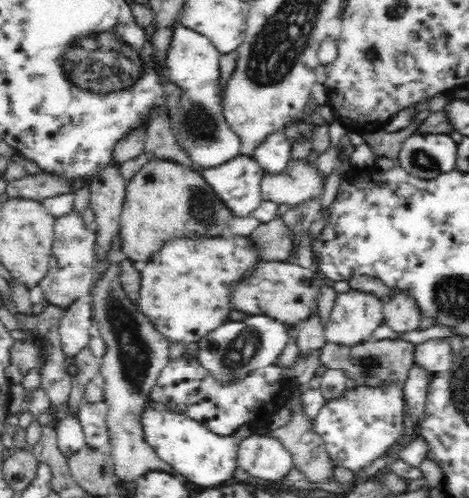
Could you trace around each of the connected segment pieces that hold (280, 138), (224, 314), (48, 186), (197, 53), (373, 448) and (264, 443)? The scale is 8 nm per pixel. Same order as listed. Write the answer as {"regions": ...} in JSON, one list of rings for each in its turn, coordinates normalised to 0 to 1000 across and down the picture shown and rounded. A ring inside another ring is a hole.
{"regions":[[[[597,261],[576,269],[537,315],[565,349],[597,349],[616,333],[618,305],[623,295],[610,287],[610,275]]],[[[405,472],[365,478],[348,486],[313,520],[296,544],[296,600],[292,620],[320,645],[320,653],[345,671],[365,691],[422,689],[446,667],[490,647],[490,627],[499,627],[497,586],[525,558],[537,554],[542,540],[561,526],[557,494],[533,472],[503,472],[478,478],[475,472]]],[[[94,345],[77,351],[55,349],[38,361],[17,365],[11,388],[21,398],[72,400],[75,404],[107,402],[126,390],[149,388],[151,367],[115,349]]],[[[392,50],[369,52],[352,127],[362,165],[388,173],[392,189],[375,209],[382,219],[362,237],[367,267],[382,281],[382,289],[405,307],[414,327],[426,331],[426,337],[416,339],[422,343],[478,329],[510,311],[510,279],[484,251],[473,225],[473,197],[467,197],[469,106],[437,68]]],[[[842,771],[789,779],[787,775],[763,775],[755,783],[733,791],[731,799],[704,803],[678,827],[670,839],[672,861],[691,882],[695,904],[708,934],[725,944],[753,948],[763,962],[763,952],[780,940],[793,938],[800,924],[810,920],[821,904],[842,890],[859,869],[861,783]]],[[[533,869],[505,892],[505,928],[514,946],[571,968],[601,964],[625,940],[618,910],[571,871]]]]}

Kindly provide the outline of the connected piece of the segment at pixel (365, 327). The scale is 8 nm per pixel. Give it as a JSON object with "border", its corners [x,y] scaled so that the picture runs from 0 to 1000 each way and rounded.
{"border":[[[763,582],[716,588],[712,614],[691,659],[697,687],[755,697],[795,683],[802,663],[817,651],[817,602]]]}

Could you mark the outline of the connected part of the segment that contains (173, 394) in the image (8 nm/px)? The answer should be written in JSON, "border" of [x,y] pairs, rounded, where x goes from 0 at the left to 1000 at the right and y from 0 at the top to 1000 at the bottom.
{"border":[[[682,705],[672,707],[652,725],[644,725],[638,715],[627,745],[601,745],[584,731],[569,739],[542,743],[535,755],[514,767],[473,775],[443,753],[443,745],[431,741],[420,721],[388,717],[365,723],[345,743],[316,801],[431,849],[456,871],[486,876],[503,869],[507,861],[529,849],[539,851],[542,841],[550,835],[565,831],[580,835],[606,817],[620,791],[618,771],[631,767],[644,775],[648,787],[657,779],[657,767],[665,763],[674,741],[682,735],[678,719],[682,719]]]}

